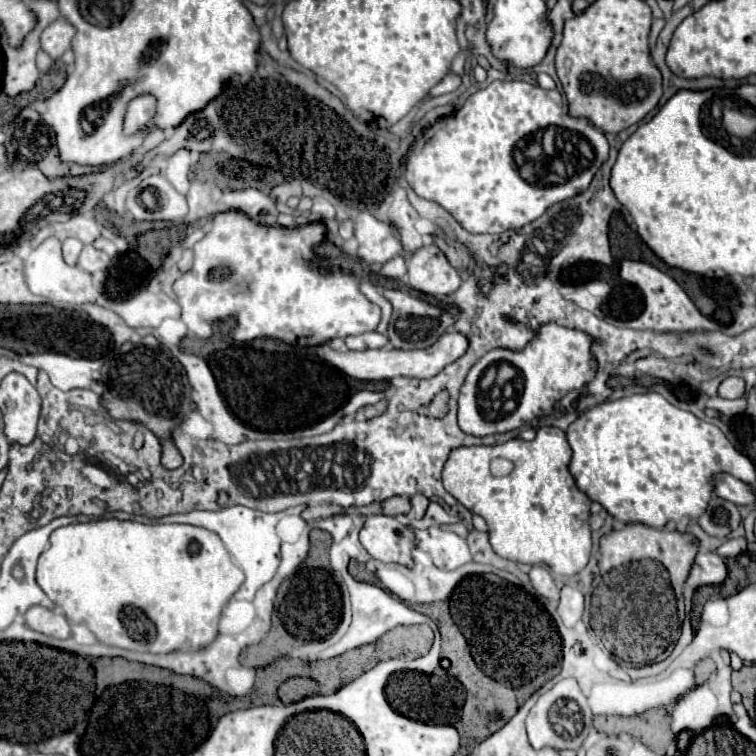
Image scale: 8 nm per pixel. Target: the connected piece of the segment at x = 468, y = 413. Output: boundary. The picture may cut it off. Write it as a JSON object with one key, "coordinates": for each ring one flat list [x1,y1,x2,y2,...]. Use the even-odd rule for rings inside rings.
{"coordinates":[[544,324,544,328,540,328,536,340,530,340,528,348,524,348,524,352,508,352,504,348,488,352,478,364,472,366,472,370,468,372,464,386,460,390,460,398,458,398,458,424,460,424,460,428,468,434,474,434,474,436,502,434,502,432,516,430,516,428,524,426,532,418,550,414,554,410,556,400,566,396,570,390,582,388,588,380,592,380,592,376,594,376,592,356,588,356,590,344,592,344,592,340,588,340,588,336,584,336,584,332,572,332,570,328,564,328,558,324],[512,378,520,380,520,388,516,388,518,390,516,410,510,414,498,412,498,398,502,396,502,388,506,382,512,382]]}

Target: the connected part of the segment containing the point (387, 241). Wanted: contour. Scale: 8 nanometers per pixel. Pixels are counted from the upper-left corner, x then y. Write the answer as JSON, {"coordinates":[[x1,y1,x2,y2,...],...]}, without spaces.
{"coordinates":[[360,214,354,220,354,236,360,244,358,256,366,264,384,264,402,252,402,242,390,222,382,222,372,214]]}

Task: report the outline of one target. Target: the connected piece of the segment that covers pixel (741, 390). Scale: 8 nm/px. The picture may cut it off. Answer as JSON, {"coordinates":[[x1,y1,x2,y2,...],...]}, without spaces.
{"coordinates":[[728,376,720,382,718,386,718,396,720,398,738,398,746,394,746,384,742,378,736,378,736,376]]}

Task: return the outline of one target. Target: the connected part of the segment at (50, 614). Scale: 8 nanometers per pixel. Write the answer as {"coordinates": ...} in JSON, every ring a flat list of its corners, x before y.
{"coordinates":[[32,606,24,614,24,620,32,630,36,630,40,634,60,638,60,640,70,636,70,624,68,624,66,616,58,610,48,610,44,606]]}

